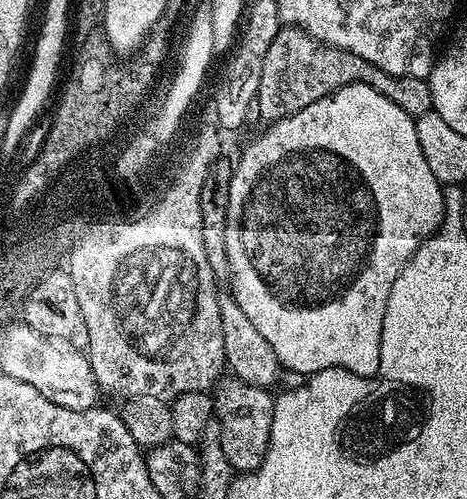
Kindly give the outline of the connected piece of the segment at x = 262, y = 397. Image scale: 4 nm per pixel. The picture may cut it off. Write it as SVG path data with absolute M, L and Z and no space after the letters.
M234 376L228 379L228 382L220 381L213 394L221 448L225 448L225 456L232 471L250 472L256 470L267 455L269 432L273 428L275 398L270 389L251 386Z

